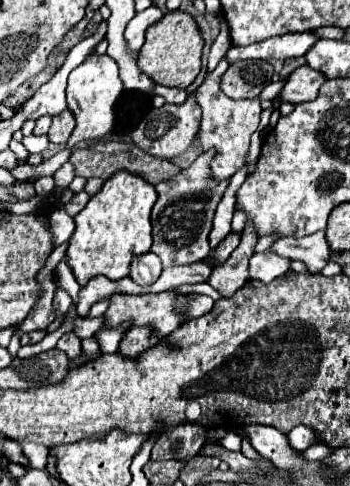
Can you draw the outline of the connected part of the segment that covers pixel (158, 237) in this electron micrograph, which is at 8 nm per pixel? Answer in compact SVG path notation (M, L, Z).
M213 150L203 152L187 170L179 172L173 180L165 180L157 184L157 202L151 212L153 220L153 246L151 252L155 252L163 268L175 266L175 264L193 264L203 260L209 254L209 232L211 232L211 222L215 208L229 186L229 178L217 182L211 174L211 160L213 160Z

